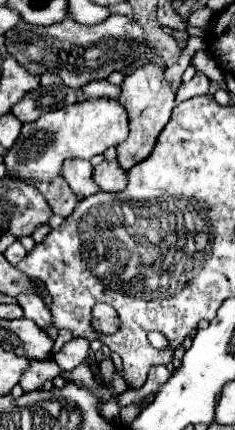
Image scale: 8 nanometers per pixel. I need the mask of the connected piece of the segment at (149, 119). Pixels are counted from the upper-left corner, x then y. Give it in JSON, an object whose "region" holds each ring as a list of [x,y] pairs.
{"region":[[[146,64],[134,70],[130,76],[126,76],[126,80],[122,82],[122,96],[118,98],[118,102],[128,110],[130,116],[130,136],[124,144],[118,144],[116,148],[118,164],[120,168],[130,170],[132,166],[140,164],[152,154],[158,134],[170,120],[170,110],[174,108],[174,92],[164,80],[164,70],[156,64]]]}

